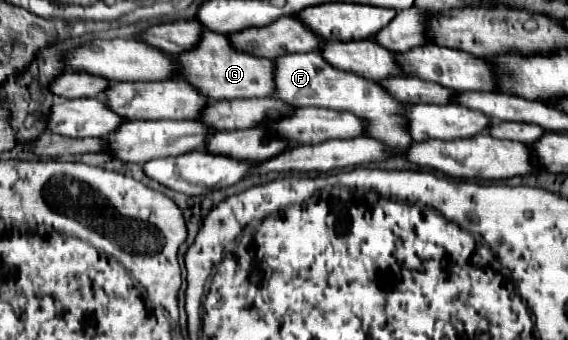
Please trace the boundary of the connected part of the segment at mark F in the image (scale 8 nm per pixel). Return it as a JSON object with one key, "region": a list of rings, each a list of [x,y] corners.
{"region":[[[316,52],[288,54],[288,56],[276,58],[274,82],[276,82],[276,92],[272,92],[272,98],[280,98],[288,106],[318,106],[318,108],[332,108],[338,112],[352,112],[364,122],[362,136],[384,140],[384,146],[392,146],[392,150],[396,148],[406,150],[412,142],[412,138],[406,132],[402,102],[392,98],[376,82],[332,68]]]}

